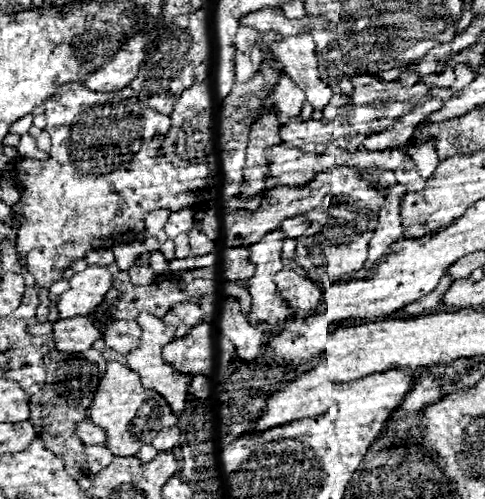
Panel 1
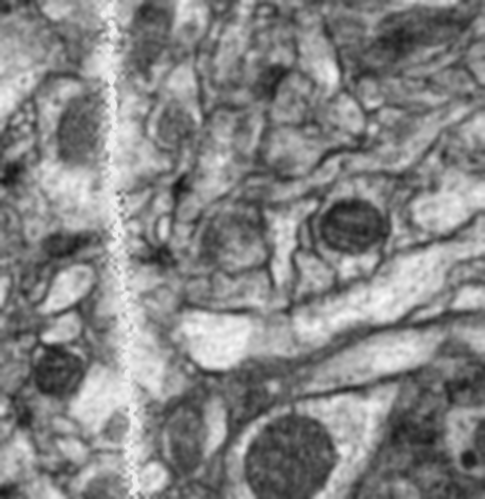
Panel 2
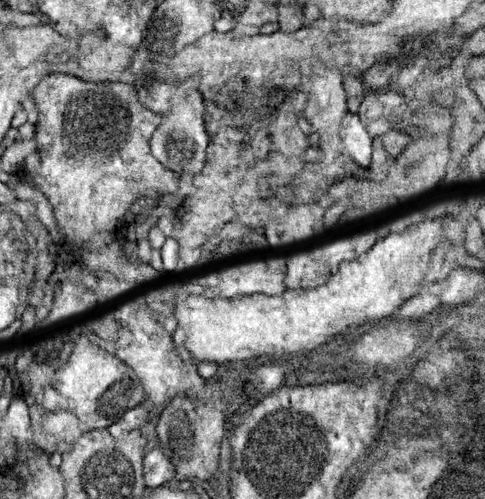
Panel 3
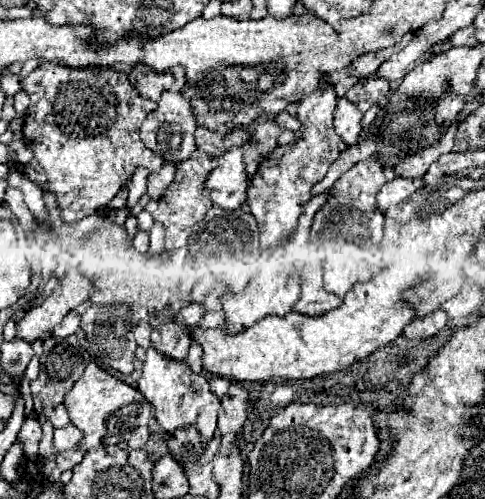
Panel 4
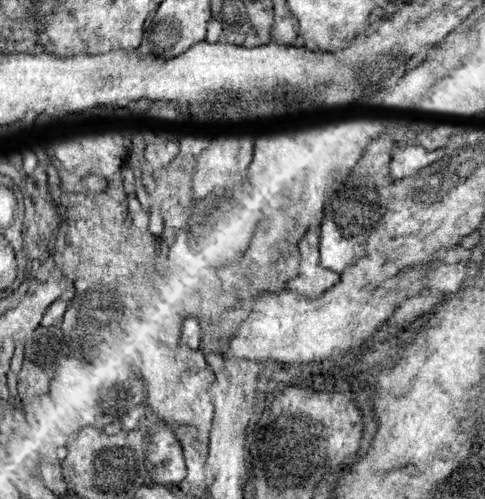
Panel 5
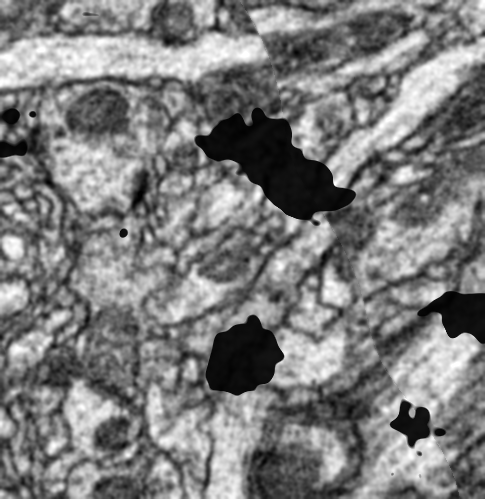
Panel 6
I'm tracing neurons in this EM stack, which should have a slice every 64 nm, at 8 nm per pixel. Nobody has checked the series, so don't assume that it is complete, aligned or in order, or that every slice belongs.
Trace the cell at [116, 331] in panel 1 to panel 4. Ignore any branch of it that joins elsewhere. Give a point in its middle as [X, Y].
[143, 331]

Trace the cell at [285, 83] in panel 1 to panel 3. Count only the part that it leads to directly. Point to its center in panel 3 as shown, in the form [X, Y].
[287, 139]

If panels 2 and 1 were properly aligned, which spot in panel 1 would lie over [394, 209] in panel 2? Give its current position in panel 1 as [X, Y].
[385, 204]

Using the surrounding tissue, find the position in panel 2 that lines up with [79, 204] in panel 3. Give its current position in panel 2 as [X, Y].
[77, 199]

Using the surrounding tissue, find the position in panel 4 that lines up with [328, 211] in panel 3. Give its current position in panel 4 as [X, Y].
[314, 186]

